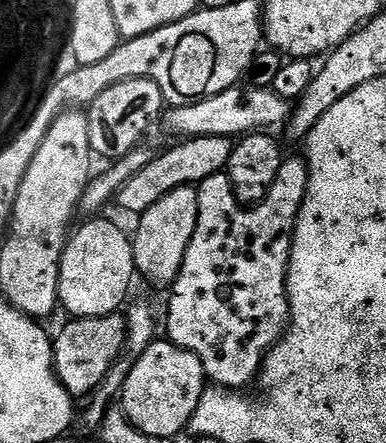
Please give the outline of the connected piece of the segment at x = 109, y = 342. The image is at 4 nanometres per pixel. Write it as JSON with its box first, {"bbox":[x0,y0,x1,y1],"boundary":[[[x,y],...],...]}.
{"bbox":[52,315,128,398],"boundary":[[[123,315],[95,316],[89,320],[72,318],[52,340],[52,362],[60,385],[73,398],[95,393],[112,365],[121,359],[126,348],[128,321]]]}

